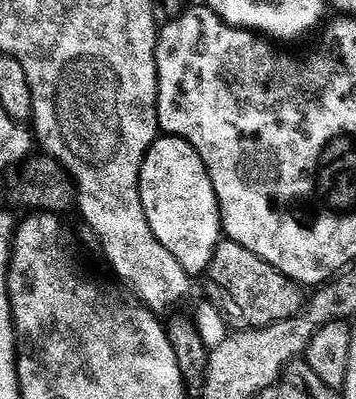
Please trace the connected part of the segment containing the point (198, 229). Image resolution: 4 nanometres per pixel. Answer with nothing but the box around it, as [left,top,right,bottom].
[141,136,223,275]

